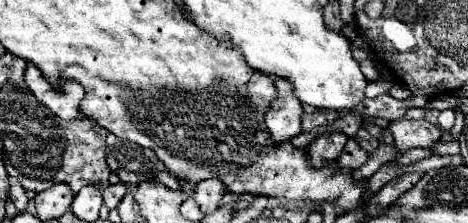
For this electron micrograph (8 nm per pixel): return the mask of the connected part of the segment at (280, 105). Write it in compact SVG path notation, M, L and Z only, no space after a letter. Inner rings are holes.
M272 78L276 86L276 98L272 102L272 108L266 112L266 128L272 136L274 144L282 144L302 132L300 128L300 116L302 116L302 104L296 96L292 96L292 86L288 80Z

